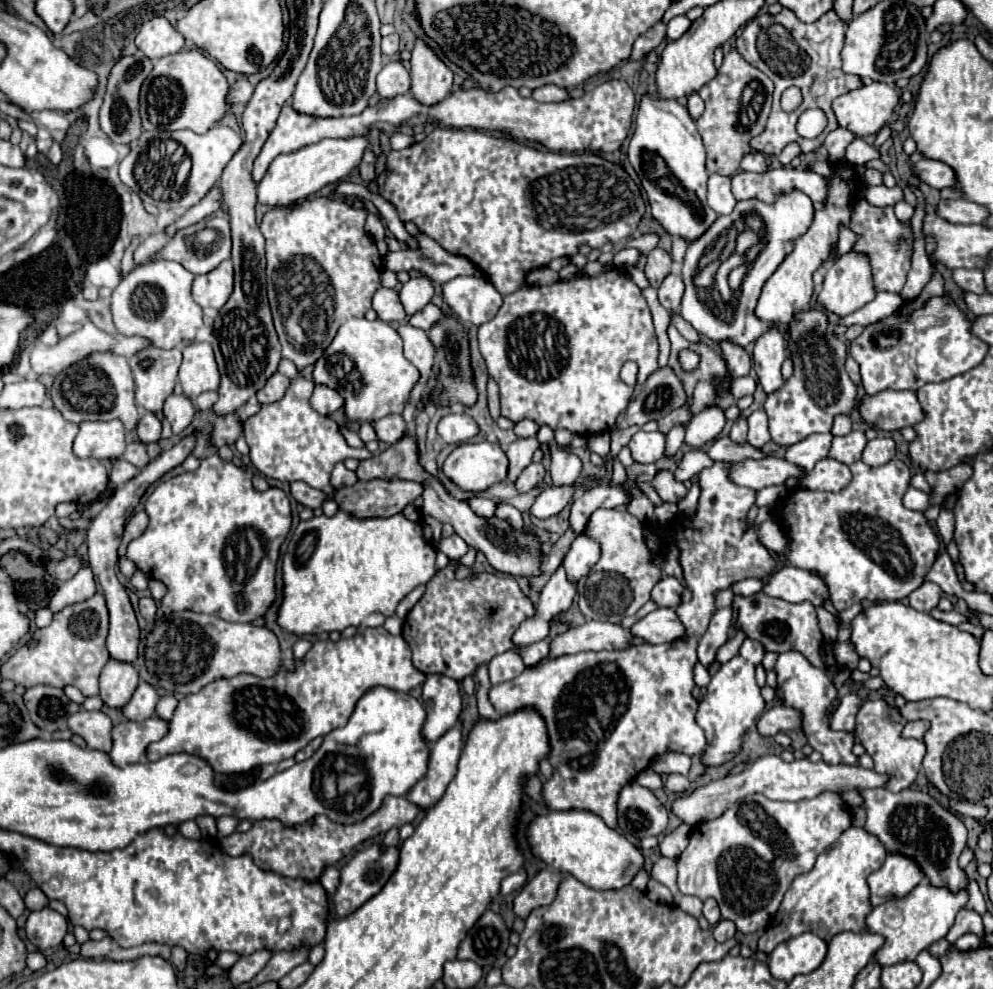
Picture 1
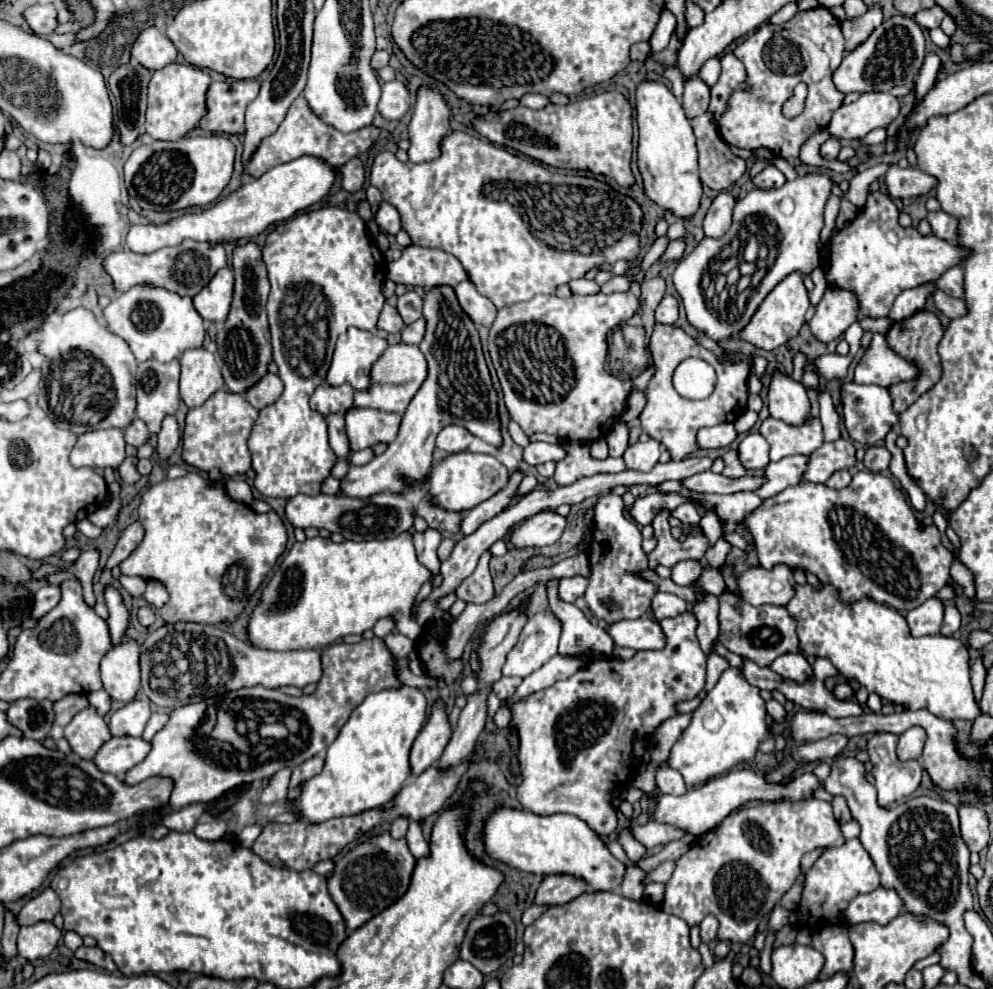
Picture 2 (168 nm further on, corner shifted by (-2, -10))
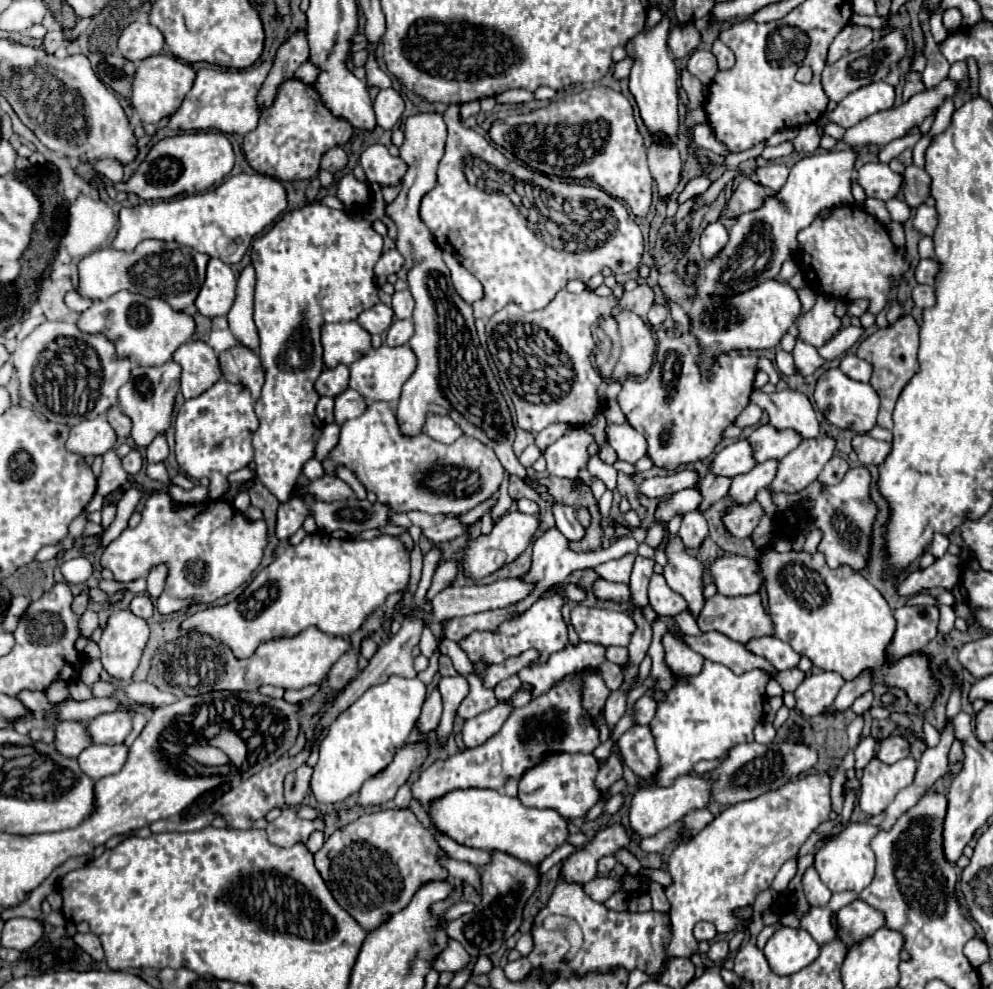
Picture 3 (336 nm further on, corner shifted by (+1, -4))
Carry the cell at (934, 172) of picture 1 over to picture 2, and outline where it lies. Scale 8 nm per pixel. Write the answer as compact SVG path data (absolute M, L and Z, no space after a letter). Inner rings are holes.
M893 164L883 176L883 184L893 200L903 200L927 194L937 184L937 180L917 168L899 168Z

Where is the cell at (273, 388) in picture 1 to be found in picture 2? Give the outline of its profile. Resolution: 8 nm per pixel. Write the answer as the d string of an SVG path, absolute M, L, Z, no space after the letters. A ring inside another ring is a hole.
M267 372L267 376L263 376L263 380L259 380L259 384L255 384L255 388L247 388L247 392L243 392L243 398L257 410L261 410L267 404L273 404L283 392L283 382L279 380L279 376Z

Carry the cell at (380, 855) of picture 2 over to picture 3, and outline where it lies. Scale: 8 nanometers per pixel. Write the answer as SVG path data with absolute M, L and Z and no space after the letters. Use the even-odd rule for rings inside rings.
M394 808L394 810L380 810L380 812L372 812L372 814L360 816L358 820L350 822L348 826L336 830L326 840L322 850L314 854L314 862L316 862L318 872L324 878L326 886L330 888L332 896L336 898L336 902L364 930L372 930L372 928L380 926L384 920L388 920L388 916L392 916L394 912L398 912L404 906L408 906L408 902L412 900L414 892L424 882L448 876L448 872L444 868L440 868L438 862L436 862L436 858L440 854L442 854L442 850L436 846L434 836L416 820L412 810Z

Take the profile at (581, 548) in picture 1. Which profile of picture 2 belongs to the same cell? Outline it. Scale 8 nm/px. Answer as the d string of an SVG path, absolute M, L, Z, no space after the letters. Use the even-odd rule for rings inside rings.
M573 576L573 578L561 578L559 580L559 600L563 602L575 602L579 596L585 594L587 588L587 578L583 576Z

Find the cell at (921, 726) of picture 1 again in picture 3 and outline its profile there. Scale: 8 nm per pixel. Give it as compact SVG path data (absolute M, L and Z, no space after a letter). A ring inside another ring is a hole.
M888 736L880 742L880 750L878 750L878 758L886 764L894 764L906 756L910 756L912 744L906 736Z

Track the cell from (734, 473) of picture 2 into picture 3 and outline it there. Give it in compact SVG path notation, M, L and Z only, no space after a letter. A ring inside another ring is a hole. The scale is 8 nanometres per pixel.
M708 472L704 476L704 480L700 482L700 490L704 494L704 506L700 506L700 512L704 512L706 508L710 508L714 502L718 502L722 496L728 494L730 490L730 484L732 484L732 478L728 476L718 476L718 474L712 474Z

